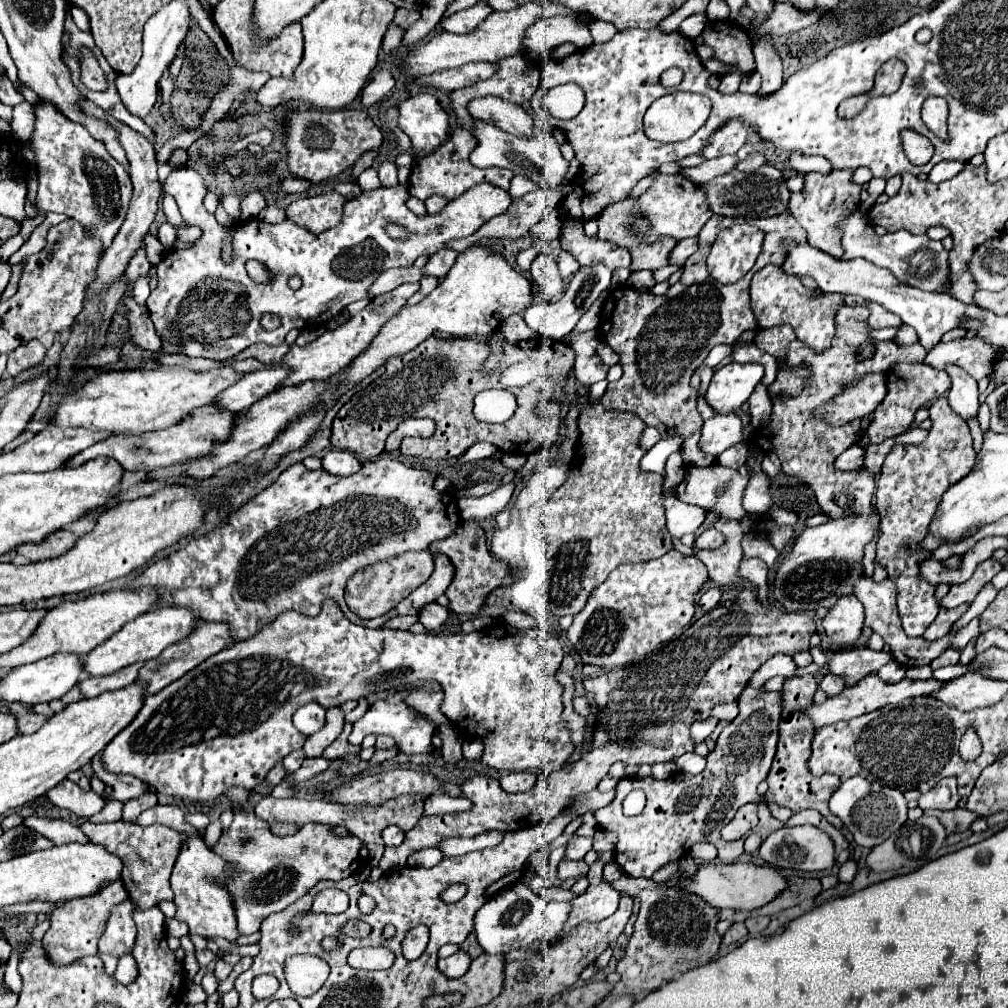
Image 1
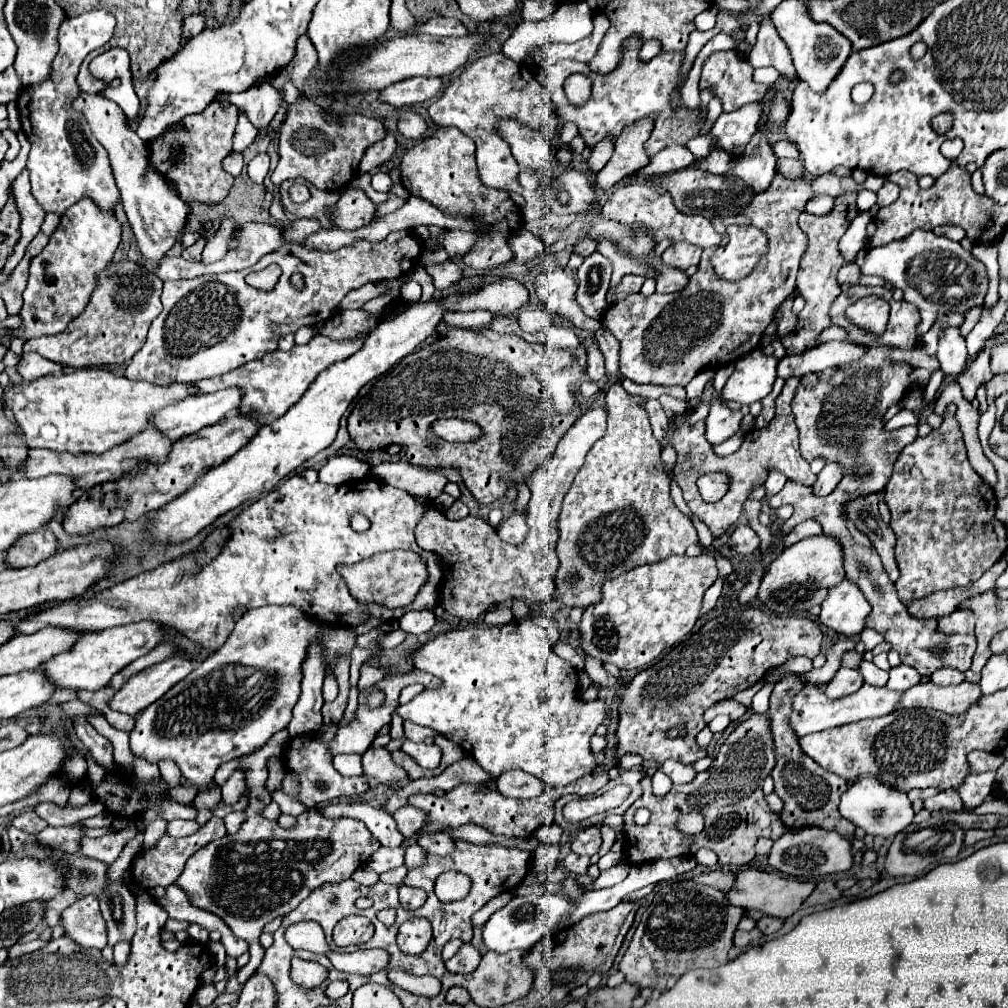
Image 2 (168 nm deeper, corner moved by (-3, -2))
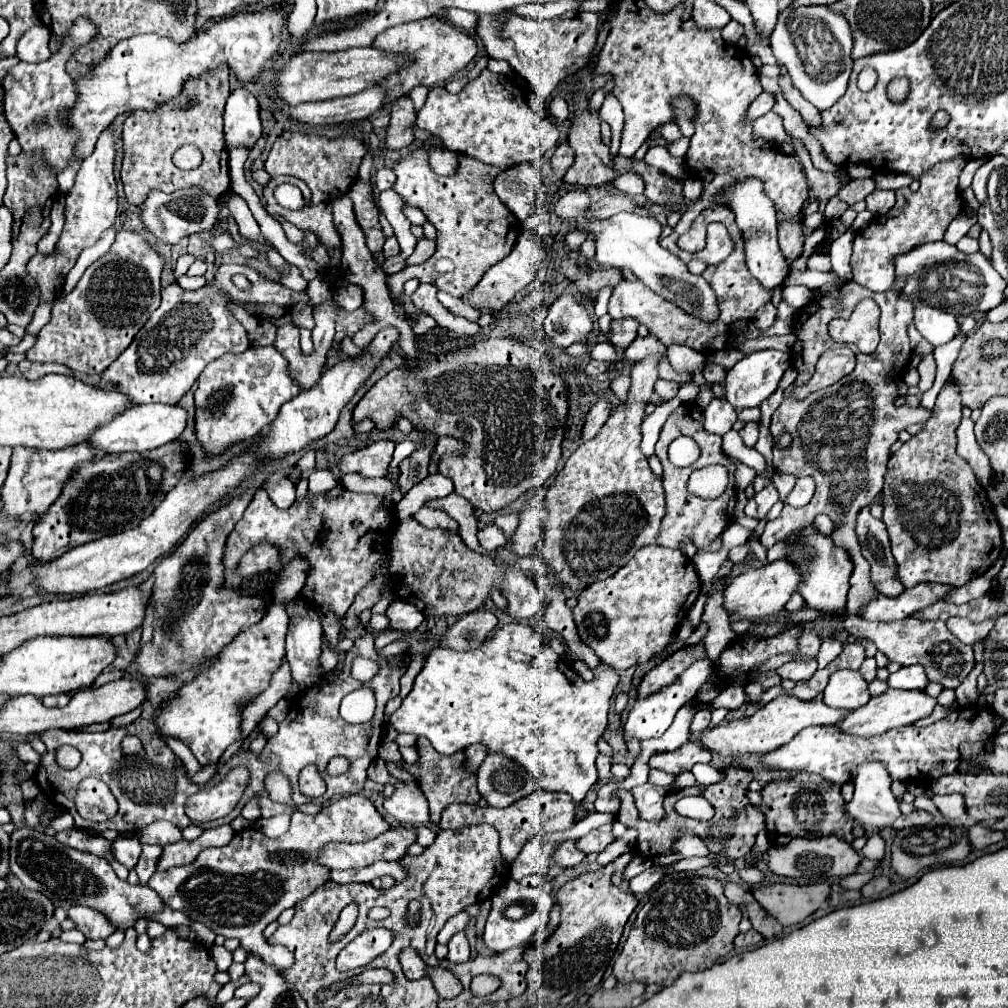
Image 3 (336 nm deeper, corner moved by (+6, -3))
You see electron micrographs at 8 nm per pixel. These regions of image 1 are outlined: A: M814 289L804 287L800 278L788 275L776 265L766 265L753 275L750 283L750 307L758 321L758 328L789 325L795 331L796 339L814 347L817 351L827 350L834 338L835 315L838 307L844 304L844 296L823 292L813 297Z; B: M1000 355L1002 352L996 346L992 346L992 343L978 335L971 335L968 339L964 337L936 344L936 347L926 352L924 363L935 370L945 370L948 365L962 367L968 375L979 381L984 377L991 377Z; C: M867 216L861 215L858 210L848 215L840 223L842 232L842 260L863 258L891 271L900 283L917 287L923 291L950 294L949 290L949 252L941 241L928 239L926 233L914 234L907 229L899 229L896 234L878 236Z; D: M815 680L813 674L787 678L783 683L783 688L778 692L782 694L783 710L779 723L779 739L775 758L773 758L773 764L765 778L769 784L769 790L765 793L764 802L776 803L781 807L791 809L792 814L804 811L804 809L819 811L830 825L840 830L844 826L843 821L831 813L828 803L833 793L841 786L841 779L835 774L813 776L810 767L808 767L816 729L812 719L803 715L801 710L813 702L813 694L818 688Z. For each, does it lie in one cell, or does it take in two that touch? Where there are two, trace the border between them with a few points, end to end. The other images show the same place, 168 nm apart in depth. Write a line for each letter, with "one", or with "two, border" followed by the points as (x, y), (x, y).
A: one
B: one
C: one
D: one

